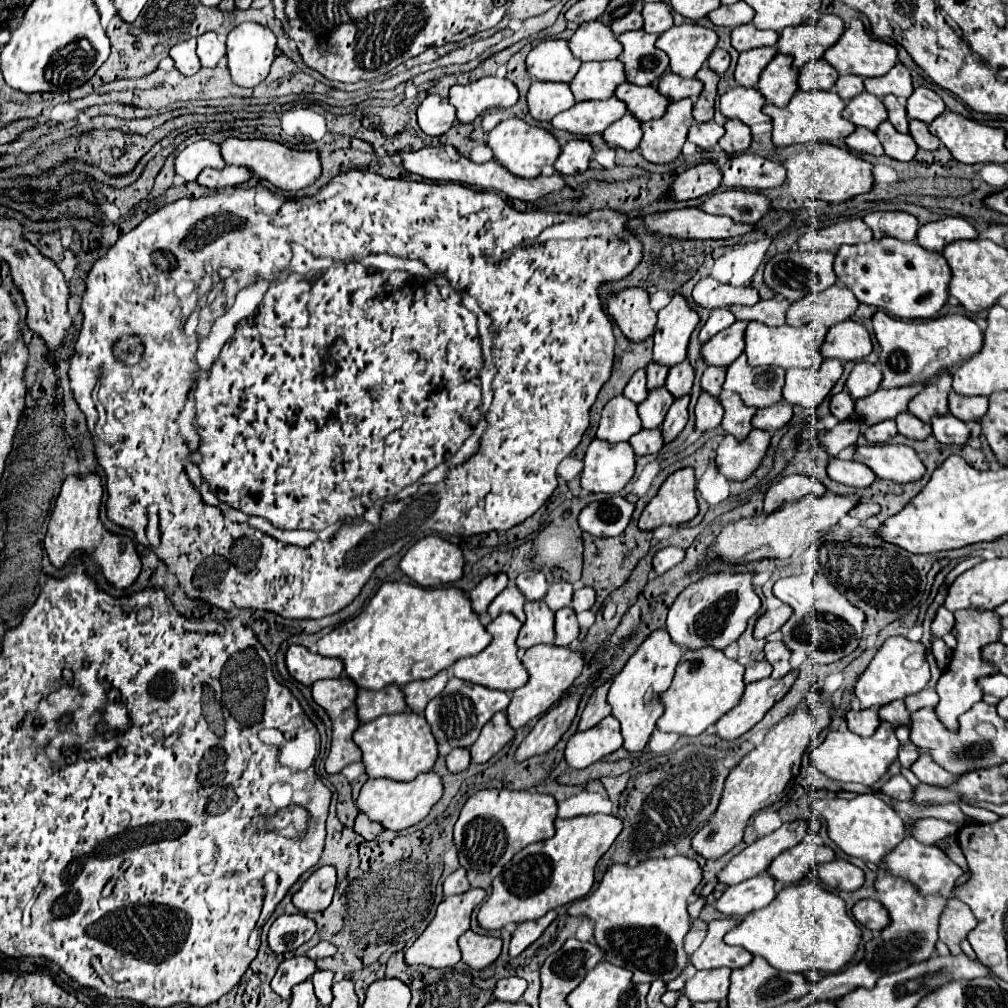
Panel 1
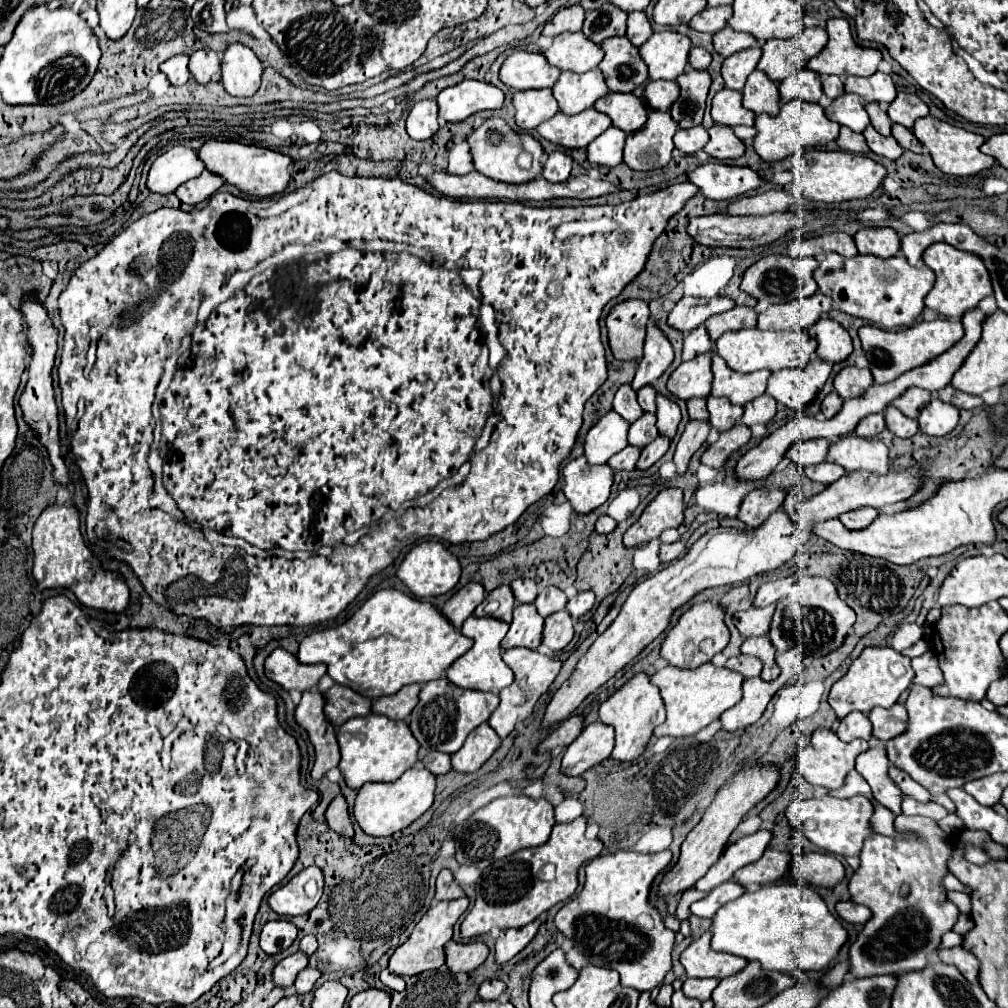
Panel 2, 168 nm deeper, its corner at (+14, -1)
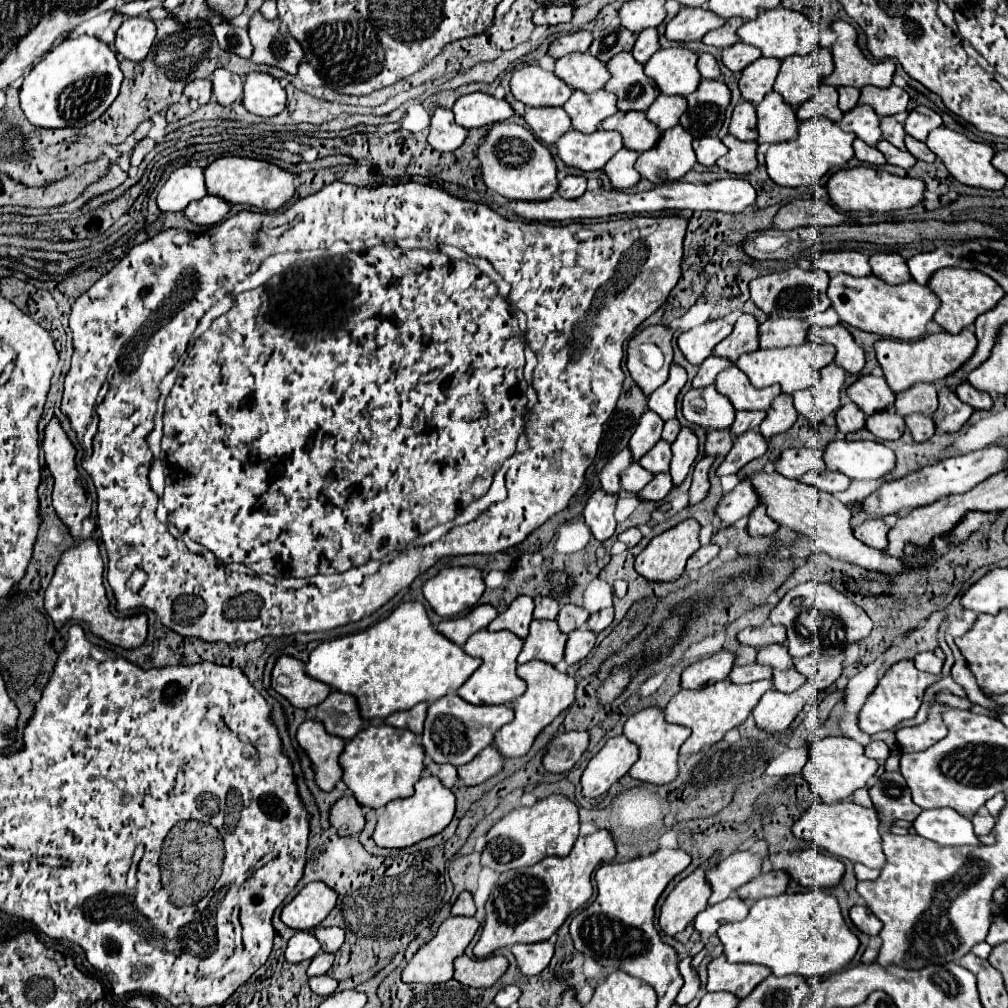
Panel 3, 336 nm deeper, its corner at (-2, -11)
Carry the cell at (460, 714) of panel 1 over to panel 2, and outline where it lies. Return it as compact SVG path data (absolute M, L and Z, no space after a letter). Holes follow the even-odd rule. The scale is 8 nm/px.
M444 676L424 684L418 694L418 704L410 714L410 730L418 740L422 750L438 750L446 754L454 754L462 748L466 736L486 722L490 714L498 708L498 694L492 692L478 692L478 690L464 690L448 682Z

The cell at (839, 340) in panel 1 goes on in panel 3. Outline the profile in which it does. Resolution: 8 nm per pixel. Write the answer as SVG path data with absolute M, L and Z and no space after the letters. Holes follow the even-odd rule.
M836 324L832 328L814 326L808 338L814 344L832 344L836 348L836 364L850 374L858 374L866 364L864 350L854 342L852 334L842 324Z

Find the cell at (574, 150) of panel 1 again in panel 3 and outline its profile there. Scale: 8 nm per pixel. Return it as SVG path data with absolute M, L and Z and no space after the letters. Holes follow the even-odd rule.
M566 176L558 188L558 194L562 198L578 198L584 192L586 192L586 178L584 176Z

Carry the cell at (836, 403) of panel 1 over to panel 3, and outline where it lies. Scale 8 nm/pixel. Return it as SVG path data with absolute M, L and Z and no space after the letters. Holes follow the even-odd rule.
M844 404L838 412L836 412L836 424L840 432L856 432L864 426L866 422L866 414L860 412L860 408L856 408L856 404Z

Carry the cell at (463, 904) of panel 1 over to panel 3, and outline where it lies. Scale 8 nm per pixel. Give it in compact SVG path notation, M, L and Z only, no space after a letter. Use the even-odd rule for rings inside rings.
M450 916L450 918L446 918L444 922L442 922L442 926L438 928L438 932L436 932L436 936L428 942L428 944L424 944L416 954L414 954L414 958L410 960L410 964L404 968L404 972L402 972L402 980L404 982L422 982L422 984L440 984L440 982L448 982L450 978L452 978L452 974L454 974L454 958L456 956L460 956L460 954L464 954L464 950L466 950L466 946L470 944L470 940L474 938L474 934L476 934L476 930L478 930L478 926L480 926L480 922L474 918L474 916L470 916L470 918L460 918L460 916Z

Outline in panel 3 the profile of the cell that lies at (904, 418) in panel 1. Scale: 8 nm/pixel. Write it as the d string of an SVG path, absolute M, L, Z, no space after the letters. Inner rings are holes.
M910 414L904 420L906 420L906 426L908 426L908 430L916 442L926 442L934 436L934 422L930 416Z

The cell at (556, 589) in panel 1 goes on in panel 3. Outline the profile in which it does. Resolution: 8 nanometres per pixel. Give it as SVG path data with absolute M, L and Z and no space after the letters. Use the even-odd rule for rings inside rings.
M564 604L564 606L560 608L560 612L558 612L556 622L558 622L558 626L560 626L560 630L562 630L564 634L570 634L572 630L584 626L586 620L588 620L588 616L590 616L588 610L580 608L580 606L574 606L574 604L568 604L568 606Z

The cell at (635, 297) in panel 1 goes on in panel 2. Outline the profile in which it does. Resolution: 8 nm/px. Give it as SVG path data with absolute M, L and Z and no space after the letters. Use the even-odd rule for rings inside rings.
M626 300L610 310L606 318L606 328L614 358L640 360L644 356L642 346L648 322L650 322L650 308L642 300Z

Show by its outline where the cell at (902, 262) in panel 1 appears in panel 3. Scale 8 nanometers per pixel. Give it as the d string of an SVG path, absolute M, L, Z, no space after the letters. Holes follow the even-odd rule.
M836 274L830 278L828 298L832 300L832 308L840 314L840 320L848 326L860 328L864 332L880 334L882 338L898 338L898 340L918 340L926 334L926 324L932 320L934 312L940 306L938 296L928 288L916 284L916 280L908 280L904 284L884 284L878 276L848 276Z

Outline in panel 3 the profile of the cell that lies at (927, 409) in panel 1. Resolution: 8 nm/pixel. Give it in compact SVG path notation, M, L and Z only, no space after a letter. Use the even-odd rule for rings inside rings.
M916 384L896 394L894 406L900 416L908 416L908 414L932 416L938 408L938 390L934 384Z

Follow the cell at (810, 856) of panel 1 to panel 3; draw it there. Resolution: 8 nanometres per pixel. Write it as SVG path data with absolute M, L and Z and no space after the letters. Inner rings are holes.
M770 870L770 872L760 874L758 878L750 880L748 884L744 884L744 886L742 886L740 890L736 890L736 892L738 892L738 896L740 896L742 900L752 902L752 900L760 900L762 896L766 898L766 896L776 896L776 894L782 894L782 892L786 890L788 882L790 882L788 872Z

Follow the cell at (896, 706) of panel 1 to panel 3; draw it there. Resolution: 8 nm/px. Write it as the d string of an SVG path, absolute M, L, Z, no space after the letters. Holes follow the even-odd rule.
M936 704L928 716L926 722L918 726L904 726L896 730L896 742L902 752L920 752L930 746L934 746L938 740L942 740L948 730L940 718L942 706Z

